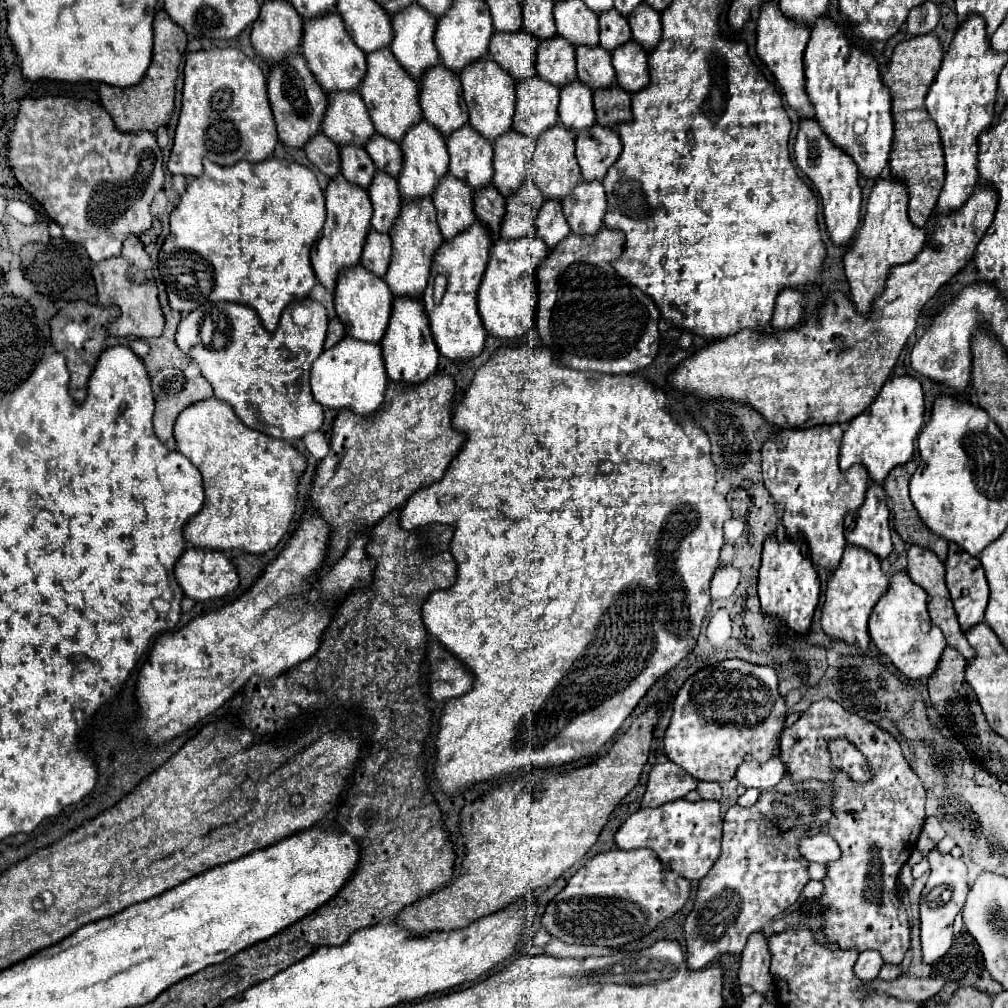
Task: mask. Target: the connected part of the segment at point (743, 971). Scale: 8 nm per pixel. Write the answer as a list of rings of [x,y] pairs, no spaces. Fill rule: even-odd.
[[[755,932],[749,936],[745,950],[741,954],[741,968],[739,968],[739,982],[753,986],[755,992],[767,992],[769,984],[773,984],[773,978],[769,974],[771,966],[771,952],[769,952],[769,940],[763,932]]]

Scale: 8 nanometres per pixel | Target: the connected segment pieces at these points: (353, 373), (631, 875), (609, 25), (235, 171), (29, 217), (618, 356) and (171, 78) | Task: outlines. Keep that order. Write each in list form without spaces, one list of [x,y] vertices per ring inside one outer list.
[[[341,340],[311,364],[311,390],[319,404],[327,408],[351,408],[357,414],[371,414],[383,404],[389,378],[385,376],[385,362],[381,344],[361,344],[361,340]]]
[[[609,850],[577,870],[563,892],[549,902],[541,924],[553,938],[567,944],[623,946],[647,936],[659,922],[679,912],[689,892],[691,882],[669,872],[653,850]]]
[[[615,8],[609,12],[603,12],[599,16],[599,24],[601,24],[599,46],[609,52],[615,50],[617,46],[625,44],[631,38],[631,28],[627,24],[627,18],[621,16]]]
[[[281,158],[237,162],[233,166],[219,166],[205,160],[205,172],[189,182],[179,206],[171,214],[171,234],[159,254],[159,272],[165,280],[171,308],[187,314],[203,304],[203,296],[211,302],[239,302],[255,308],[263,326],[273,332],[283,308],[291,300],[307,298],[315,284],[309,254],[323,224],[323,192],[317,176],[307,166]]]
[[[11,200],[11,202],[7,204],[7,212],[9,212],[15,220],[19,220],[21,224],[33,224],[33,222],[37,220],[35,210],[33,210],[29,204],[21,202],[21,200]]]
[[[605,226],[597,236],[573,236],[571,232],[549,250],[545,264],[537,268],[537,328],[543,344],[551,348],[563,364],[569,364],[569,368],[631,374],[649,366],[657,356],[657,306],[611,266],[611,262],[621,256],[623,240],[623,232]]]
[[[163,10],[157,12],[153,30],[155,30],[153,62],[151,62],[143,82],[133,88],[113,88],[107,84],[101,84],[101,88],[99,88],[103,108],[113,118],[115,126],[123,132],[151,132],[151,134],[155,134],[155,130],[159,126],[167,126],[173,116],[175,80],[177,80],[177,72],[179,72],[179,62],[187,48],[187,34]]]

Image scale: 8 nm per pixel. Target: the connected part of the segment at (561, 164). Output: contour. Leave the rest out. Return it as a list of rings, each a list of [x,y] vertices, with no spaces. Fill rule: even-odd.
[[[555,124],[537,140],[537,150],[529,162],[527,174],[535,180],[535,184],[541,188],[545,198],[551,200],[563,200],[579,182],[581,182],[581,170],[575,160],[575,136],[563,124]]]

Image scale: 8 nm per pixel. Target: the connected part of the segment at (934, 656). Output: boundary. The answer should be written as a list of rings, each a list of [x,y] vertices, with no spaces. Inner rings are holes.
[[[897,572],[889,580],[885,596],[875,604],[869,618],[869,634],[875,646],[885,654],[909,680],[927,680],[943,654],[943,632],[931,622],[927,612],[927,592],[917,586],[907,572]]]

